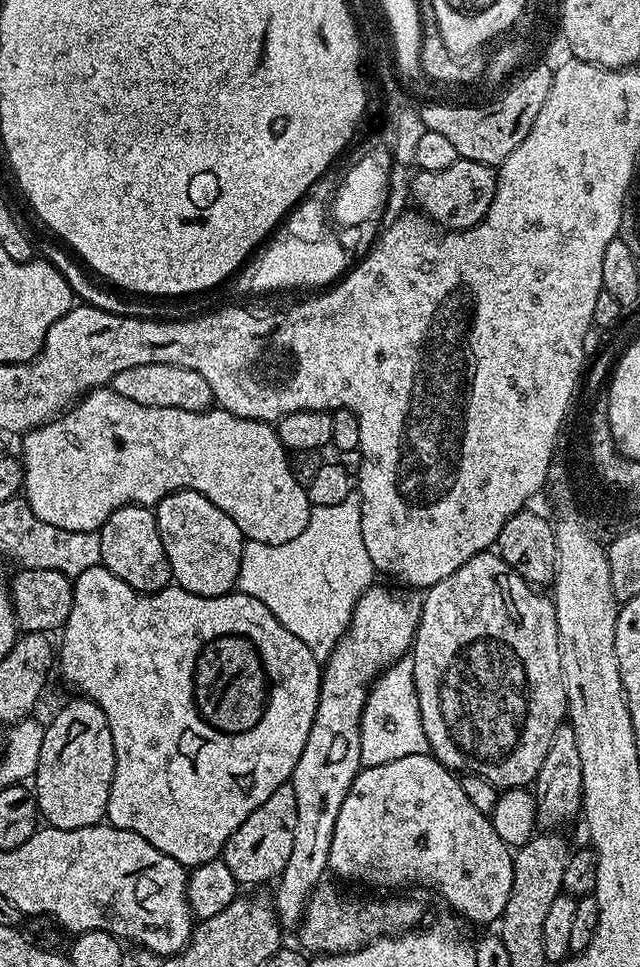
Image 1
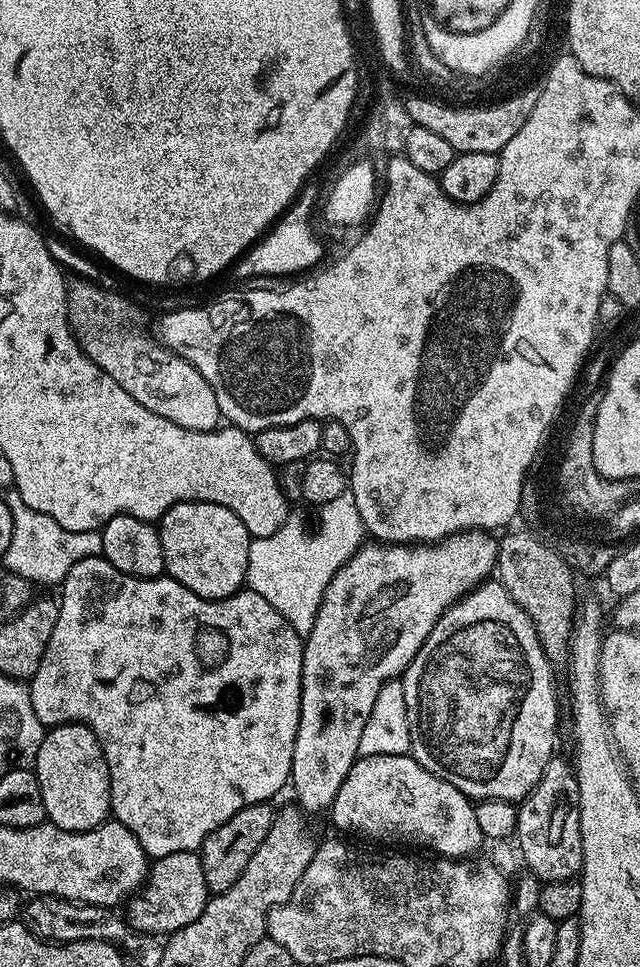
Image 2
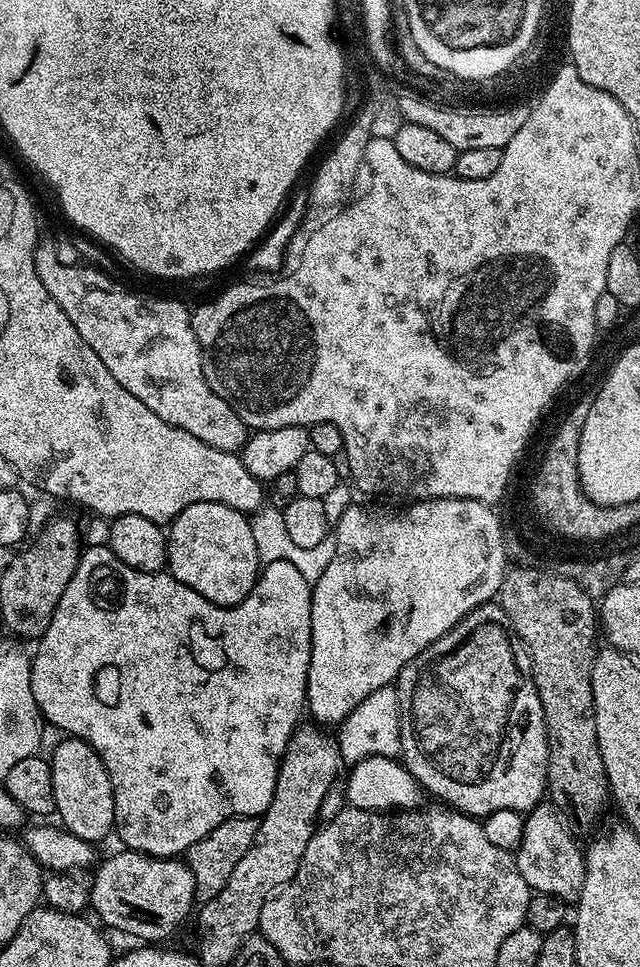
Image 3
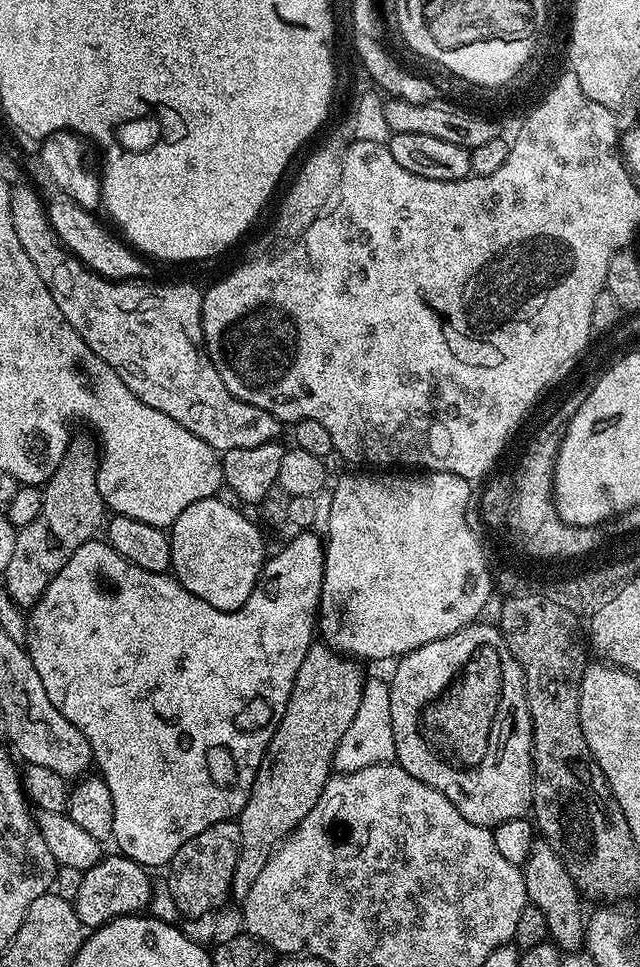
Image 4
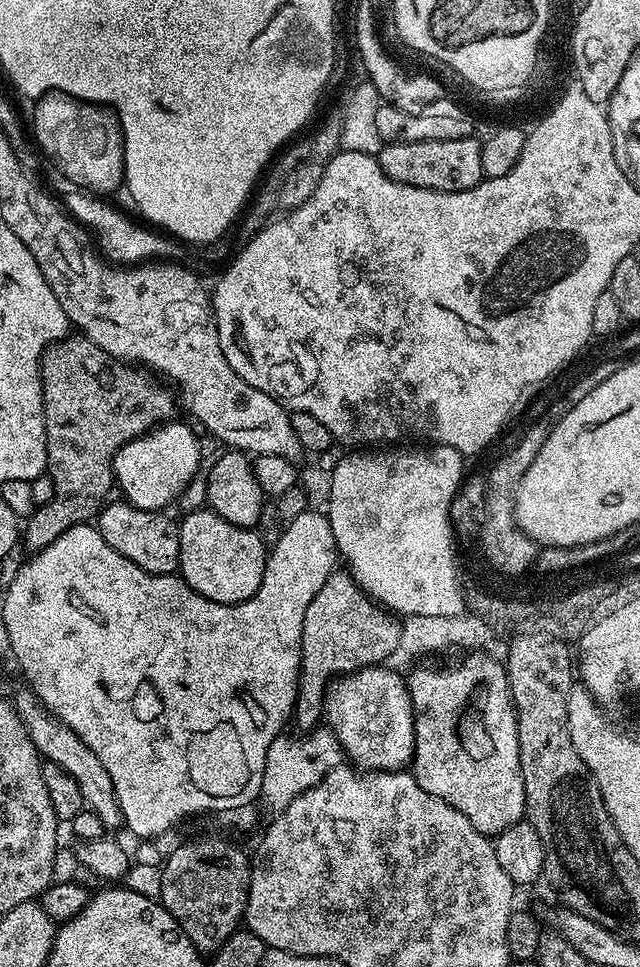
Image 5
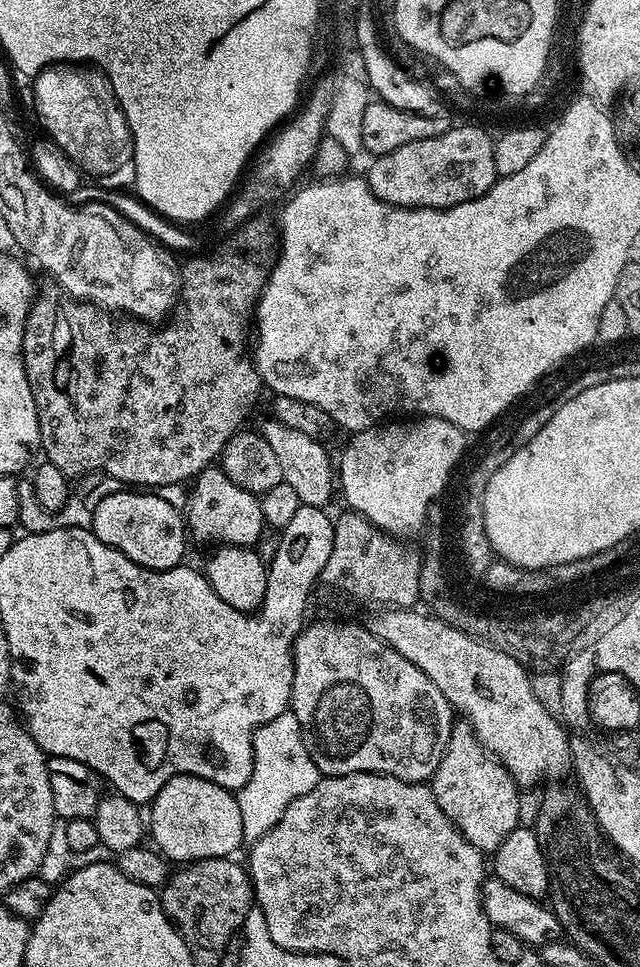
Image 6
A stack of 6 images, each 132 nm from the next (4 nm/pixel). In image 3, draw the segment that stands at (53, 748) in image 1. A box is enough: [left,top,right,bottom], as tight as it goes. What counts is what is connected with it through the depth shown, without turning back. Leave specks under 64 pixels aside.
[50,738,116,842]

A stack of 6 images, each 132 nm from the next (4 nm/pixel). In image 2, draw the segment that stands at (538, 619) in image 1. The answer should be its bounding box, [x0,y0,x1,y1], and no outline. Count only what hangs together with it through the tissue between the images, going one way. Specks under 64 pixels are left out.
[402,579,560,802]

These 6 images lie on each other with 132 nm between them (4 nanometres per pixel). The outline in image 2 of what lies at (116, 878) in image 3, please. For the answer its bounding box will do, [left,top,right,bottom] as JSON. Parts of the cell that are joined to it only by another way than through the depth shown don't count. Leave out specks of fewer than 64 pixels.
[126,851,209,938]

